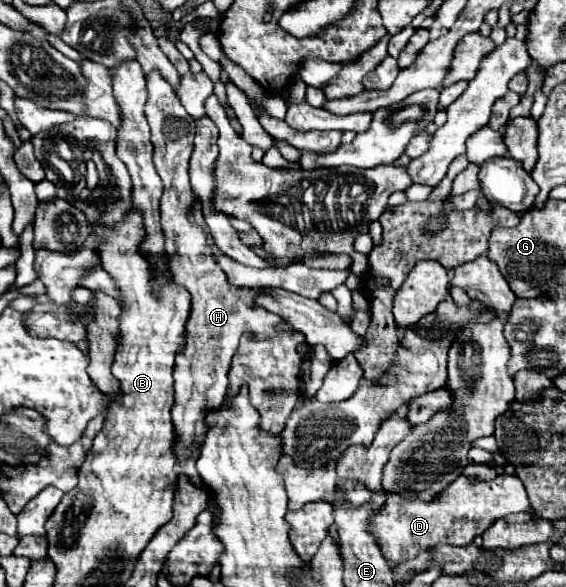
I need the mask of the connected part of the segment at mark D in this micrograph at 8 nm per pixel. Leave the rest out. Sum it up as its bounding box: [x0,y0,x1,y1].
[370,474,530,564]

